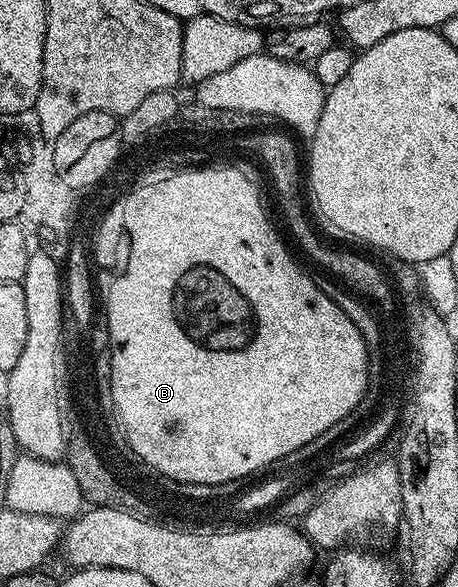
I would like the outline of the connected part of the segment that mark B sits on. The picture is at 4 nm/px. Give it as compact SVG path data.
M198 173L198 175L178 176L174 180L161 181L158 184L148 185L143 189L136 189L126 196L127 198L127 228L133 230L135 239L135 255L133 262L129 265L127 276L119 279L119 284L111 290L111 296L105 300L107 306L107 335L111 338L111 355L109 354L109 374L111 377L111 392L115 402L114 414L121 424L121 430L127 440L127 446L136 456L140 455L144 459L146 466L152 472L159 472L165 477L176 479L185 483L225 483L234 479L246 480L254 471L259 471L262 467L267 467L270 463L278 464L287 455L293 454L301 449L303 445L308 445L309 441L321 437L331 426L337 425L346 415L358 408L359 403L366 393L368 382L368 361L366 343L358 325L354 323L345 313L344 308L333 300L323 297L322 293L315 291L311 283L303 275L299 275L299 267L295 264L293 255L279 255L279 247L271 247L271 231L263 231L263 216L269 213L268 208L258 199L251 196L249 189L243 187L243 182L239 175L233 173Z

